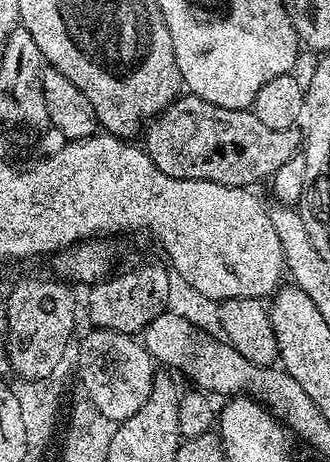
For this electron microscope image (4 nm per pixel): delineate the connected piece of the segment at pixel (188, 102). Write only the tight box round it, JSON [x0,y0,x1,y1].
[145,94,305,188]

